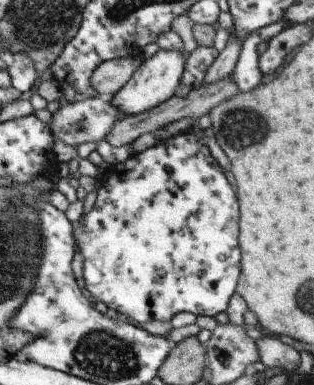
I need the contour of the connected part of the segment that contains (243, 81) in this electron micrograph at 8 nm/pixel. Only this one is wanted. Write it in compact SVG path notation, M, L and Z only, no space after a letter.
M278 20L274 22L274 25L267 25L263 28L255 29L243 41L233 73L229 77L232 85L236 84L238 92L247 92L260 85L263 73L258 67L256 45L260 41L268 41L273 34L277 34L286 26L288 26L286 23Z

